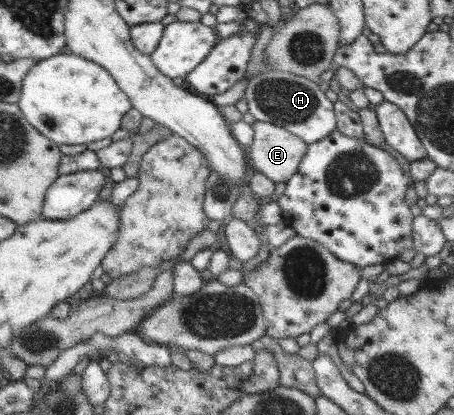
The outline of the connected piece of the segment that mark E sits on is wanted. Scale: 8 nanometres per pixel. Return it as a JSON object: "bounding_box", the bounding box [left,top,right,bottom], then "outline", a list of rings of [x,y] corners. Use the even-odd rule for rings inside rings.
{"bounding_box":[247,121,308,183],"outline":[[[255,121],[252,127],[253,142],[247,152],[251,166],[275,183],[286,183],[297,172],[308,143],[281,125]]]}

